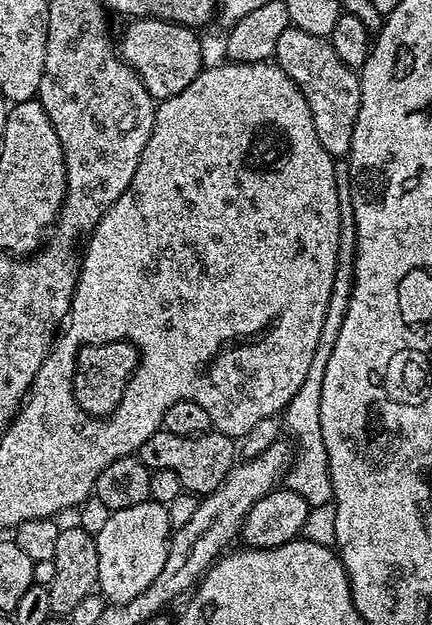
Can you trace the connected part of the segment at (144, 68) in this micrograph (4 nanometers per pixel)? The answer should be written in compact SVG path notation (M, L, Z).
M133 19L130 24L121 39L119 35L119 54L136 71L149 96L160 101L183 93L203 69L200 34L192 27L162 19Z

